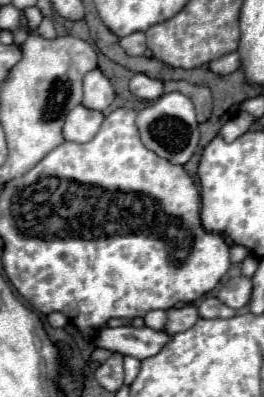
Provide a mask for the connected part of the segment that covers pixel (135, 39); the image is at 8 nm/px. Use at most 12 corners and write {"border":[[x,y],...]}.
{"border":[[142,32],[120,38],[130,56],[144,56],[146,36]]}

